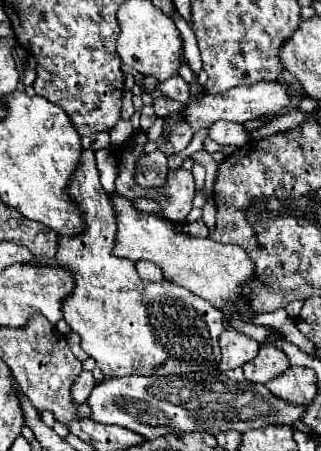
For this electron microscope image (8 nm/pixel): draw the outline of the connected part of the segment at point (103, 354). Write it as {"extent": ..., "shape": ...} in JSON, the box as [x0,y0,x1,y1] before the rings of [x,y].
{"extent":[55,149,227,377],"shape":[[[83,149],[79,155],[79,165],[71,175],[67,187],[69,199],[81,211],[83,233],[73,237],[59,235],[55,261],[59,267],[65,267],[73,277],[73,291],[63,299],[61,311],[67,325],[79,333],[83,351],[97,361],[97,367],[105,377],[125,377],[125,375],[171,375],[171,373],[195,373],[195,371],[213,371],[221,361],[219,335],[225,331],[227,323],[221,311],[199,295],[191,295],[183,287],[169,285],[165,279],[159,283],[149,283],[141,279],[135,271],[131,259],[117,259],[113,255],[115,241],[115,213],[111,209],[109,197],[99,181],[99,171],[95,165],[95,153]]]}

